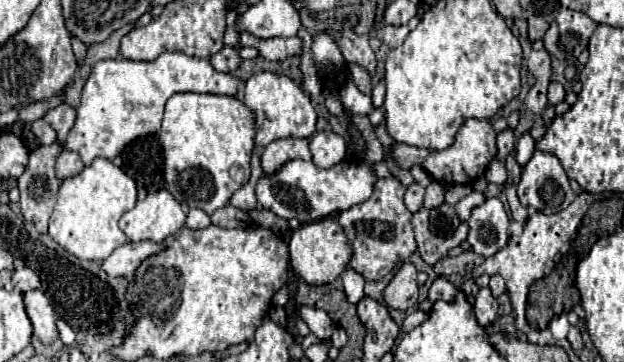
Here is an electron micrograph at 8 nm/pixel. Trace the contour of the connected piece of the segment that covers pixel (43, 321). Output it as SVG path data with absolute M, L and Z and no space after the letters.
M26 290L26 292L22 292L22 298L24 298L26 314L34 326L34 334L44 344L52 344L58 338L58 332L56 332L56 324L54 324L54 310L52 310L48 298L40 290Z

